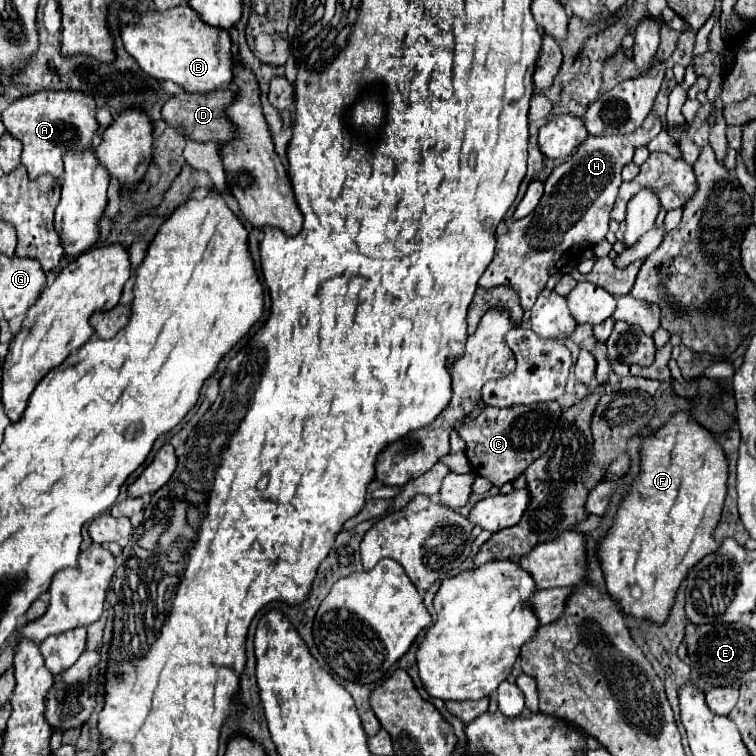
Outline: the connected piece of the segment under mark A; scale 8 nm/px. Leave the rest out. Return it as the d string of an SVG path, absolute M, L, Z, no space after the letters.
M73 89L41 91L13 101L13 105L9 105L9 109L3 113L3 125L23 143L21 163L27 167L31 179L37 179L43 173L59 177L63 173L63 151L83 151L91 147L91 139L99 129L93 97Z

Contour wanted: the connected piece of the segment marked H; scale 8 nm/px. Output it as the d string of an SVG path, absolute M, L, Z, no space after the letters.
M649 113L643 125L629 133L629 137L587 137L567 161L551 171L535 211L523 219L509 219L505 223L507 233L497 237L495 257L481 275L479 287L493 289L497 285L509 285L519 295L521 309L531 309L555 271L561 271L563 265L573 261L579 249L587 247L587 241L593 247L605 239L609 213L621 185L621 169L633 159L635 147L647 145L661 129L661 119Z

